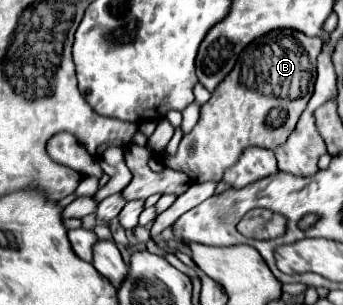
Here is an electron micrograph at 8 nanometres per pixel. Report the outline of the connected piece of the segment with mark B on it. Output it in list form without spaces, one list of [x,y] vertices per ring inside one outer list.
[[[290,29],[268,33],[266,37],[252,41],[238,57],[234,69],[214,89],[210,101],[202,105],[200,121],[182,137],[176,155],[168,155],[166,151],[158,153],[164,167],[182,171],[196,183],[218,183],[246,147],[256,145],[276,149],[282,145],[294,131],[298,117],[314,93],[316,57],[320,51],[322,41]]]

